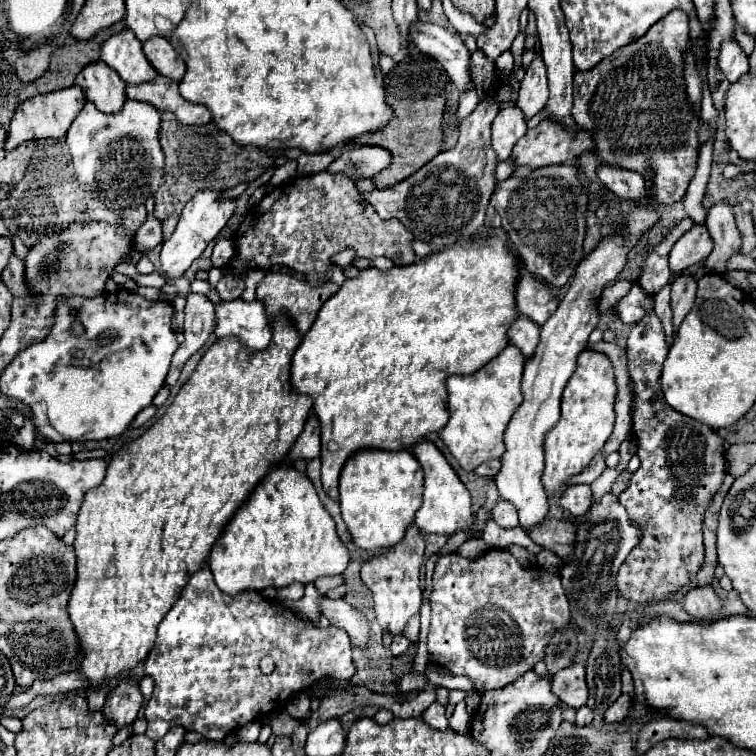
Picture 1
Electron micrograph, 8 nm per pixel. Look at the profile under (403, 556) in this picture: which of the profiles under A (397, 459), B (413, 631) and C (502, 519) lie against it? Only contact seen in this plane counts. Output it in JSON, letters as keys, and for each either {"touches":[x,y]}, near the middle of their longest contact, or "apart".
{"A":{"touches":[398,542]},"B":{"touches":[407,622]},"C":"apart"}

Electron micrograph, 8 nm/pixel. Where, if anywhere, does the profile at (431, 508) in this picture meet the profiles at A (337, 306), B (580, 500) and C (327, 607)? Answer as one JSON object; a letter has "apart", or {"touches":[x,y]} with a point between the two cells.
{"A":{"touches":[417,441]},"B":"apart","C":"apart"}

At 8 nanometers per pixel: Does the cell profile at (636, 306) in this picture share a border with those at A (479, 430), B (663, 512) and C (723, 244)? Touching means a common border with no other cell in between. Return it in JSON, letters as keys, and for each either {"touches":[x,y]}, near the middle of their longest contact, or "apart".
{"A":"apart","B":{"touches":[644,316]},"C":"apart"}

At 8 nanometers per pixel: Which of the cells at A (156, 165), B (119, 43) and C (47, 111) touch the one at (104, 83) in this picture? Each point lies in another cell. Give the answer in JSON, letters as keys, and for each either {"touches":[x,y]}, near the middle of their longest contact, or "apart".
{"A":{"touches":[106,112]},"B":{"touches":[114,70]},"C":{"touches":[81,90]}}

